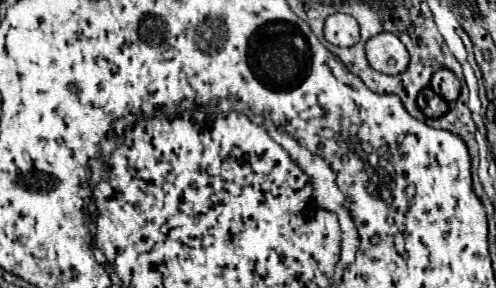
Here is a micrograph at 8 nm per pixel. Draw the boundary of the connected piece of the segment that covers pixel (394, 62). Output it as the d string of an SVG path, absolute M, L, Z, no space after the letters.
M382 32L366 42L366 58L370 66L382 74L400 74L408 68L410 56L398 36Z

